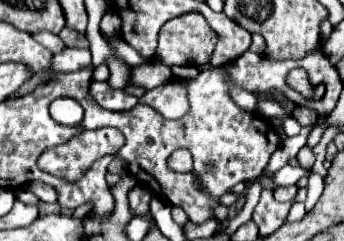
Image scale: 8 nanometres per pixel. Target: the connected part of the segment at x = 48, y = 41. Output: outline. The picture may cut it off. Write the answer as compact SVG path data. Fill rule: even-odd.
M38 31L38 33L32 33L32 37L34 37L40 45L44 45L46 49L50 49L52 53L60 53L60 51L64 49L62 39L60 39L58 35L54 35L54 33L48 33L48 31Z

